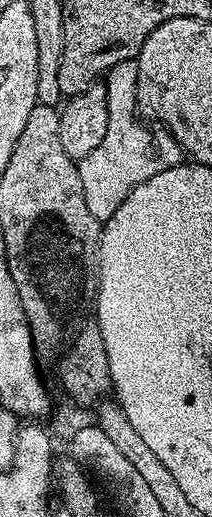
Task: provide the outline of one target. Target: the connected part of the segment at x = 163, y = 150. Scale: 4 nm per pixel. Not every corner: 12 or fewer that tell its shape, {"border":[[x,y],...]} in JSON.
{"border":[[135,60],[106,73],[109,126],[78,161],[101,222],[153,174],[184,163],[137,115]]}

